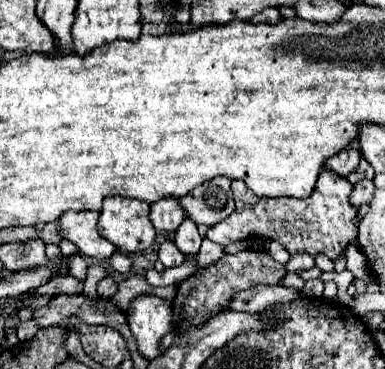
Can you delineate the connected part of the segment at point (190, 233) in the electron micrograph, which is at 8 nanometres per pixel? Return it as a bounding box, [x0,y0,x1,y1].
[173,218,201,256]

